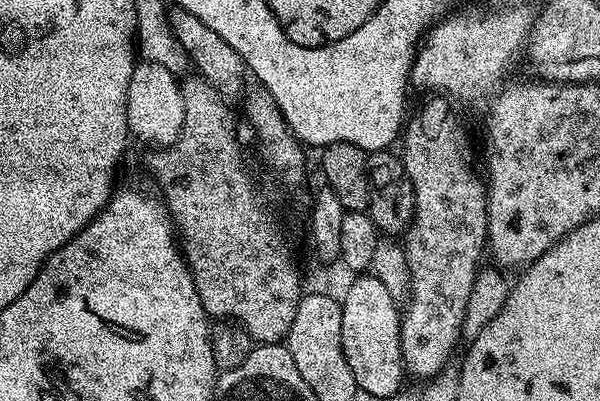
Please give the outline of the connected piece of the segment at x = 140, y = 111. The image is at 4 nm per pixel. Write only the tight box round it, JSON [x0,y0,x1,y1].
[127,60,185,147]

